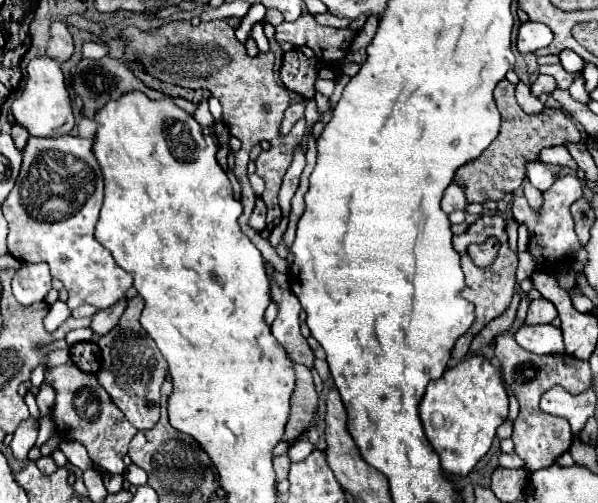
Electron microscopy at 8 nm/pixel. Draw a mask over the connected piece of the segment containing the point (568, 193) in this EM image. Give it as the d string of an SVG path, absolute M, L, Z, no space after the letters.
M556 176L554 184L546 192L542 192L542 196L544 196L542 208L536 212L528 206L524 196L516 196L512 202L512 216L518 224L524 224L528 228L528 236L530 236L528 252L534 264L542 270L554 270L566 264L566 252L570 256L580 248L574 232L574 220L570 216L570 204L582 196L582 186L576 176Z

